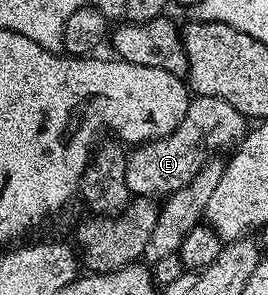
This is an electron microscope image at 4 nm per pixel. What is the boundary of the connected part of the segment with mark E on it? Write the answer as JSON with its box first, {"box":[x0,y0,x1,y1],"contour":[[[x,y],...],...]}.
{"box":[126,96,245,198],"contour":[[[196,96],[189,99],[182,122],[169,136],[150,140],[127,153],[126,186],[129,193],[133,197],[167,198],[174,192],[180,192],[223,148],[231,149],[244,139],[244,124],[245,116],[234,110],[230,102],[222,102],[222,98]]]}

